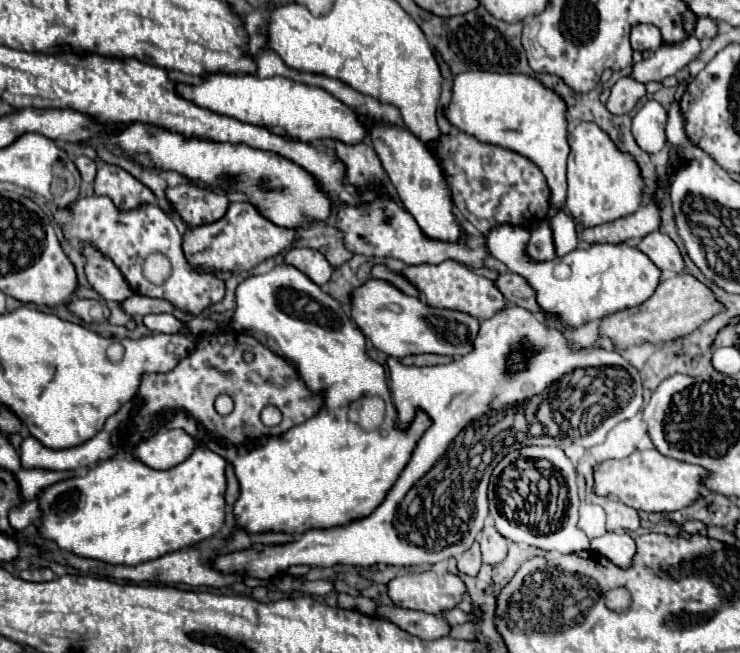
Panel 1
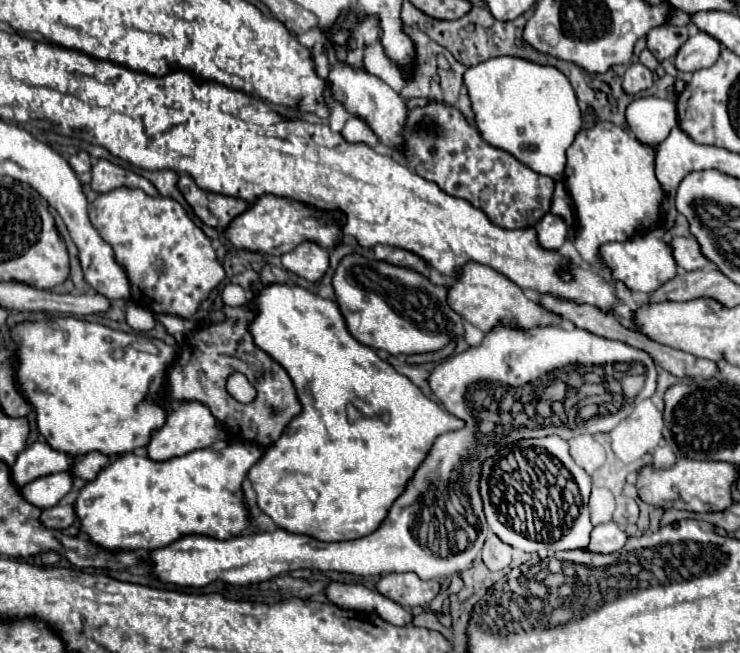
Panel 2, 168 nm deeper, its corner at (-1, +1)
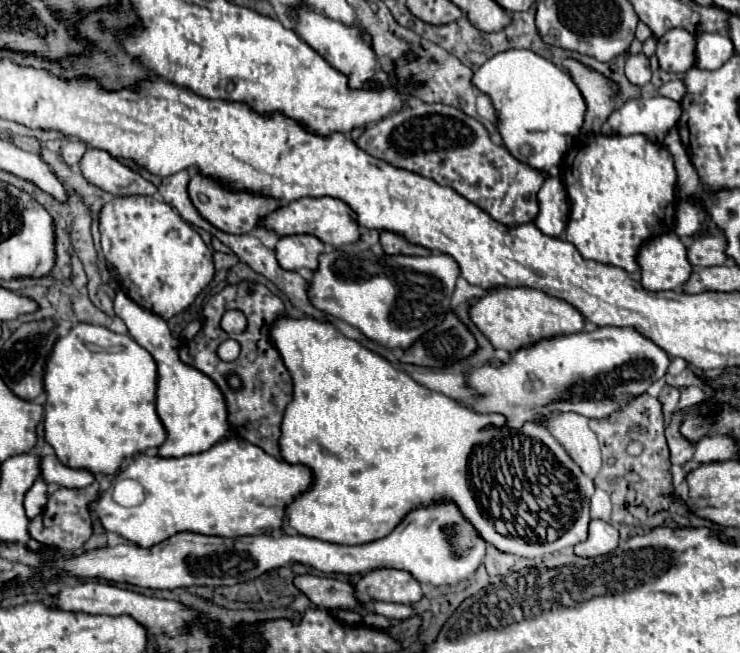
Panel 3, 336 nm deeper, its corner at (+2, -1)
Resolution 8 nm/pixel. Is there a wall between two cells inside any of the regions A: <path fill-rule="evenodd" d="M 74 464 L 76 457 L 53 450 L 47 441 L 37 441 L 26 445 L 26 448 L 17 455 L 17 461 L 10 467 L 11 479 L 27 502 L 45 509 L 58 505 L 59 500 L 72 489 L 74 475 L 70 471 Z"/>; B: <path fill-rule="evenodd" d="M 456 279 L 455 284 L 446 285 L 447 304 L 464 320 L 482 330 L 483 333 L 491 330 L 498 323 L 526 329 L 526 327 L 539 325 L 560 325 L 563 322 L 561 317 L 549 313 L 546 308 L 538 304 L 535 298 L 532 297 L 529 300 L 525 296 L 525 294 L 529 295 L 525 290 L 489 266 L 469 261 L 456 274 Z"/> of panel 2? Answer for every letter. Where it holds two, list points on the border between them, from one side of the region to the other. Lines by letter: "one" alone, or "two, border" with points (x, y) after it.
A: two, border (69, 471), (42, 474), (28, 481), (20, 489)
B: one

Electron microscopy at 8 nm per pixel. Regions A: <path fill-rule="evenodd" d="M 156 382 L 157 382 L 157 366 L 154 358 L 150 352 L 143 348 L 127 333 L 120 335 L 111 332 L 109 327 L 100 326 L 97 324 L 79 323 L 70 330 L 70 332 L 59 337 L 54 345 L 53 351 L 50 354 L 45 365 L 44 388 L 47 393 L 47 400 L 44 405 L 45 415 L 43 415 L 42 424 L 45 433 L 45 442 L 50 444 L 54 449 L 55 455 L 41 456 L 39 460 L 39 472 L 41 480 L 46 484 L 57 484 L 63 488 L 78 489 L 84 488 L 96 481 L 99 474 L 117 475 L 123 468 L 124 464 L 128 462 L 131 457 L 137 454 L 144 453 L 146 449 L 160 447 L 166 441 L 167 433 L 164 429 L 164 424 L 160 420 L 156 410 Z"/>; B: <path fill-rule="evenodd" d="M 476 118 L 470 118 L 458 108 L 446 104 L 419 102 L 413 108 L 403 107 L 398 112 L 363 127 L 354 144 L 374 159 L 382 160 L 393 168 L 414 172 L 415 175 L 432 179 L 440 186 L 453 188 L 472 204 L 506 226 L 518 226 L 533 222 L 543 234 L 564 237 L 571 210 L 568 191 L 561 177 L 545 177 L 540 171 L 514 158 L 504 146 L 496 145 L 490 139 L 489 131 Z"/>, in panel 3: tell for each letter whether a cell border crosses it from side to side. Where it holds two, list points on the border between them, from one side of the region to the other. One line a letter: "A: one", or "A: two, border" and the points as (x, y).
A: two, border (54, 455), (65, 465), (88, 469), (96, 476)
B: two, border (545, 177), (536, 194), (538, 209), (533, 217), (533, 221)

